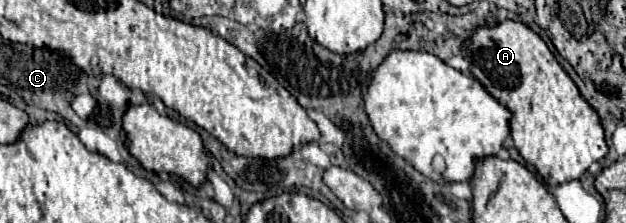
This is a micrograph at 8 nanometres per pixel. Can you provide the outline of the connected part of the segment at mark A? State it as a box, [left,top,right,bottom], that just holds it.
[464,21,608,187]

